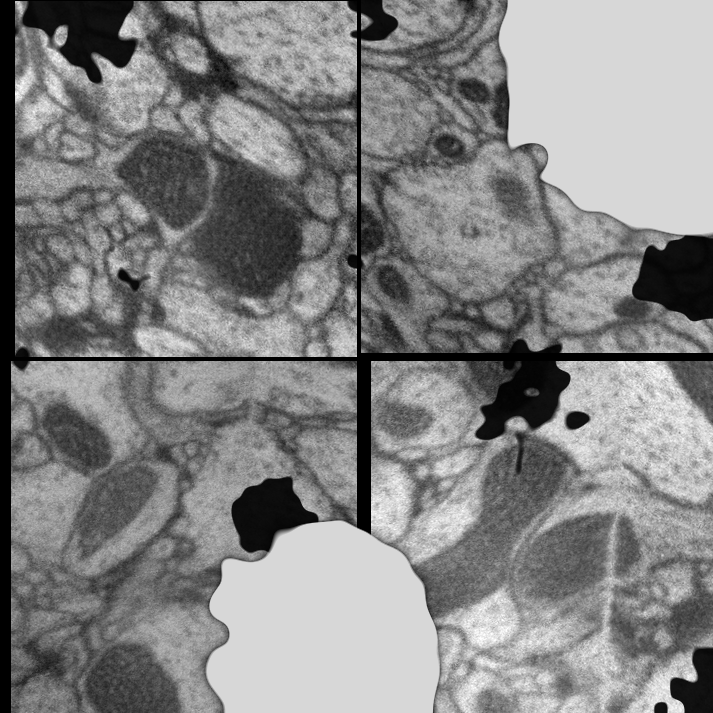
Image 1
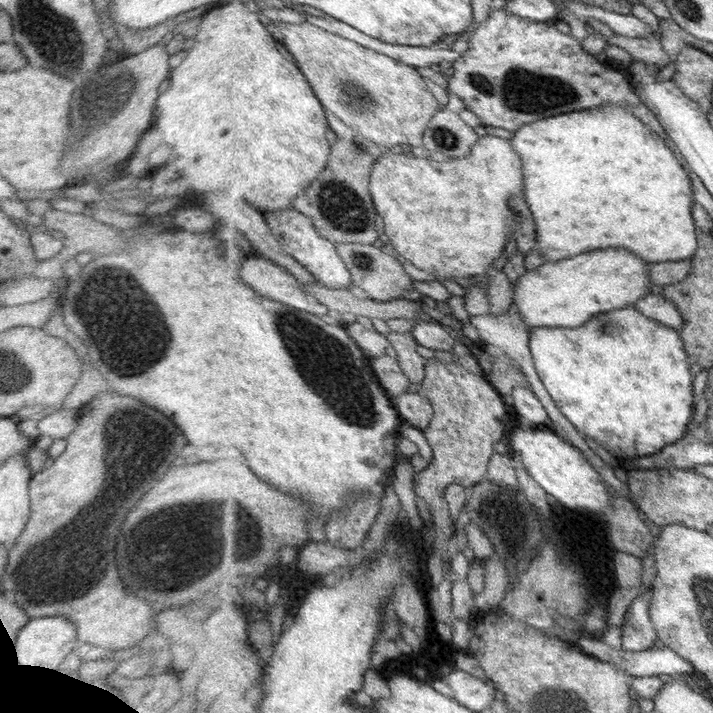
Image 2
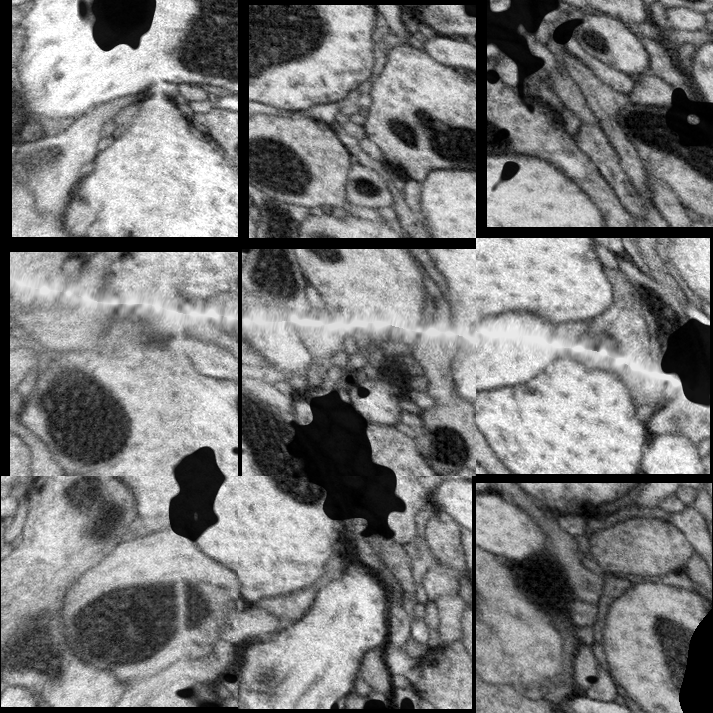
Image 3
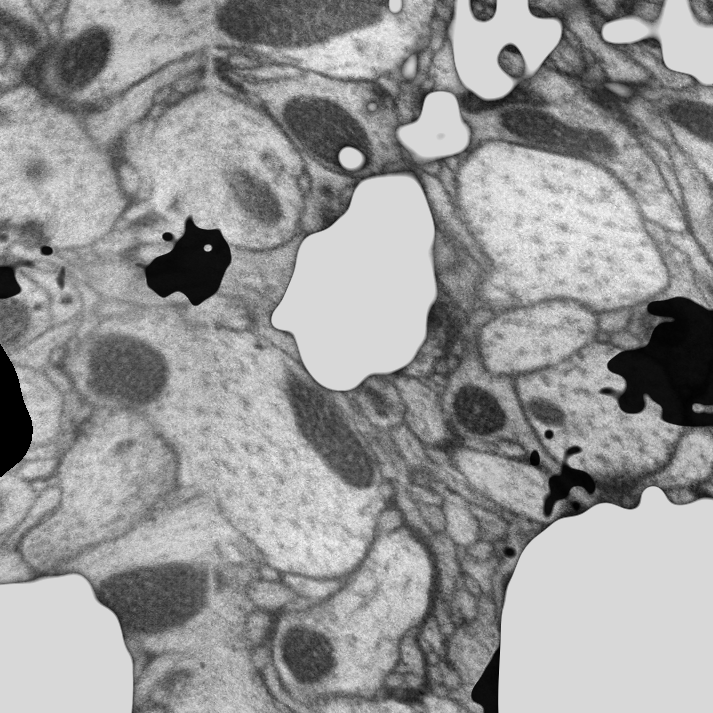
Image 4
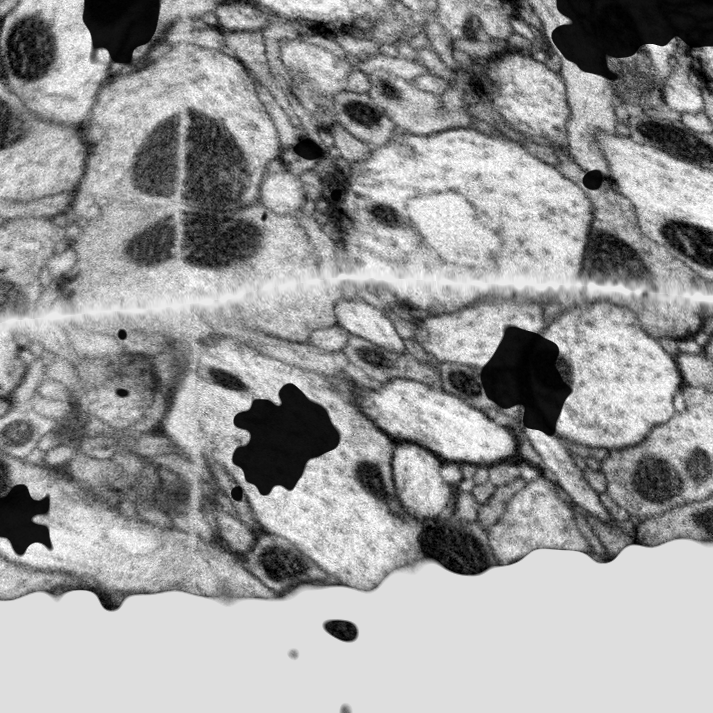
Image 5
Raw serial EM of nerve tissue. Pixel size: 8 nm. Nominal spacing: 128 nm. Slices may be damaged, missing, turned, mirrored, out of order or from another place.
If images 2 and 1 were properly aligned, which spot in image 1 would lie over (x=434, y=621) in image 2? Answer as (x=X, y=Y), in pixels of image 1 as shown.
(x=101, y=273)

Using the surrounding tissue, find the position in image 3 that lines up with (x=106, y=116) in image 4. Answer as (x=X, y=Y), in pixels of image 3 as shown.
(x=55, y=151)

